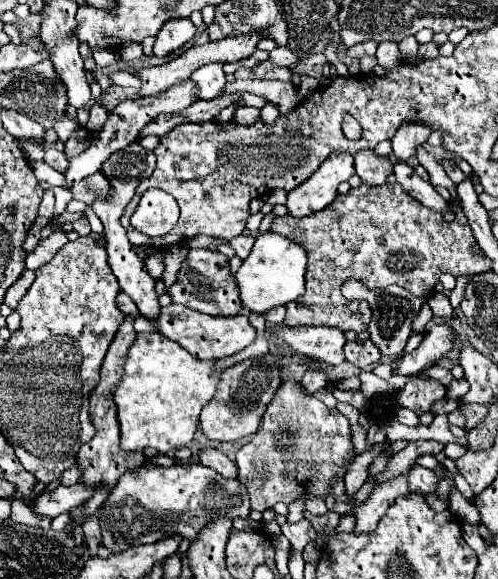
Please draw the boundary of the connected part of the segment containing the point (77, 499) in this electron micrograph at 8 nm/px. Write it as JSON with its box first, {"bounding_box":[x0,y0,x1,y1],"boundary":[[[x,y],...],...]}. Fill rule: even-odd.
{"bounding_box":[34,483,88,519],"boundary":[[[76,483],[70,487],[58,485],[50,493],[42,493],[34,503],[34,515],[38,519],[54,519],[62,513],[70,513],[72,507],[82,505],[88,499],[88,489]]]}

